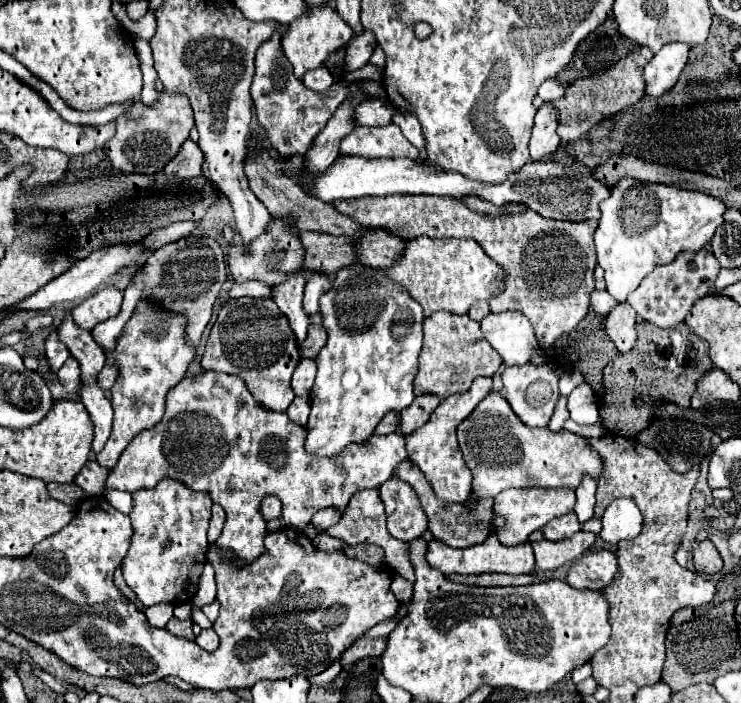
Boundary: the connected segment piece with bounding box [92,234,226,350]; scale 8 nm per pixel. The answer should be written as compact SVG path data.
M196 234L180 238L178 242L166 244L148 256L142 270L134 276L134 280L124 290L124 304L122 304L120 314L116 318L110 318L110 320L98 324L92 330L92 336L102 348L106 348L106 350L114 348L114 340L116 340L116 336L120 336L120 332L126 326L128 318L132 316L138 300L152 298L152 300L158 300L164 308L172 308L172 312L180 312L188 318L188 330L186 330L188 344L198 346L200 336L210 320L212 306L216 302L216 296L218 296L224 280L226 280L224 254L222 254L220 244L214 238L196 236Z

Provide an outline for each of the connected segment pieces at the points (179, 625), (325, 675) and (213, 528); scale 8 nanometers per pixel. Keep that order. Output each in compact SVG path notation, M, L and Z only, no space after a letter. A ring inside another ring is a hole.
M172 618L166 626L168 632L172 632L174 636L182 636L182 638L196 638L194 632L192 632L192 618L188 620L178 620L178 618Z
M336 660L333 664L331 664L324 672L310 677L311 685L324 685L328 684L341 672L342 666L339 660Z
M212 504L212 518L210 518L210 530L208 530L208 542L216 542L222 528L226 522L226 512L222 510L222 506Z

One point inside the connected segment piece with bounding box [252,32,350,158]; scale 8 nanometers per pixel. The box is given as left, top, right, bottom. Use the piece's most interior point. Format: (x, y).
(292, 115)

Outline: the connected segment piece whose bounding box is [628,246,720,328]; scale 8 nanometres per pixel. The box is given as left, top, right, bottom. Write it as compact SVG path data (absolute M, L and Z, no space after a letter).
M708 246L700 252L680 252L680 256L676 256L676 260L668 266L654 268L654 272L650 272L642 280L642 284L628 296L628 304L646 322L656 324L660 328L674 328L684 322L694 302L708 294L708 290L714 286L718 270L720 264L716 264L716 258L712 256L712 250Z

